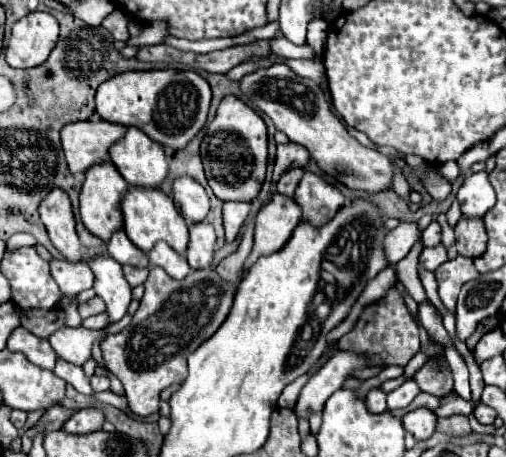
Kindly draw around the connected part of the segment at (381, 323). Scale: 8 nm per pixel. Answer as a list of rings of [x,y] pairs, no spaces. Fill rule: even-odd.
[[[390,289],[382,299],[368,305],[354,329],[340,337],[340,349],[370,353],[374,365],[406,365],[420,351],[420,331],[404,305],[402,295]]]

